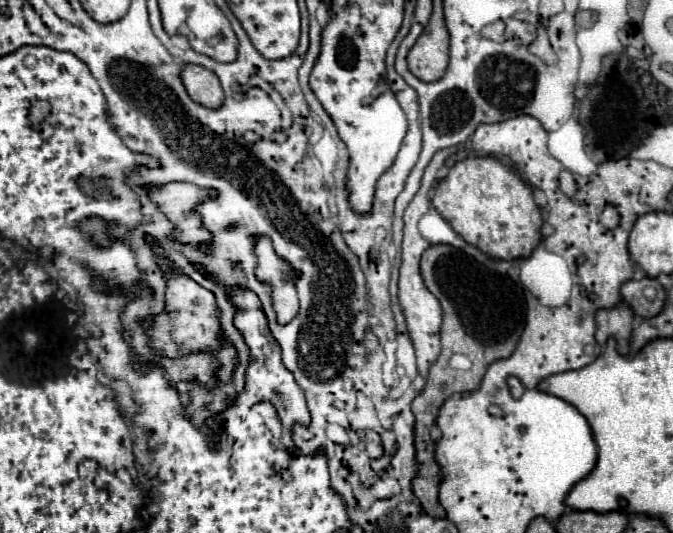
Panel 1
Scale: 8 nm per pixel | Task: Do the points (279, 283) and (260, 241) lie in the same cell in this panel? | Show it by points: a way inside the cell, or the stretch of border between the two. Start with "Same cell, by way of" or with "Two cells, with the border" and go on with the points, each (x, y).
Same cell, by way of (268, 263)

